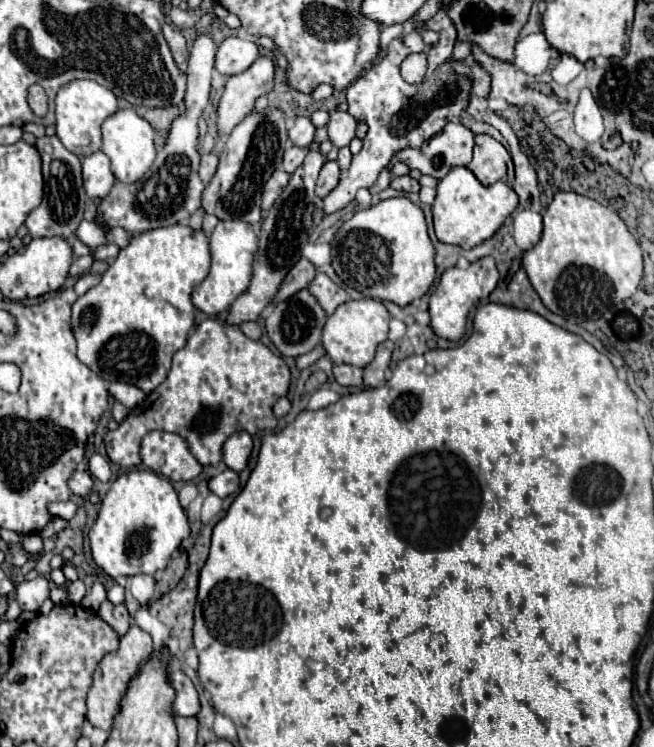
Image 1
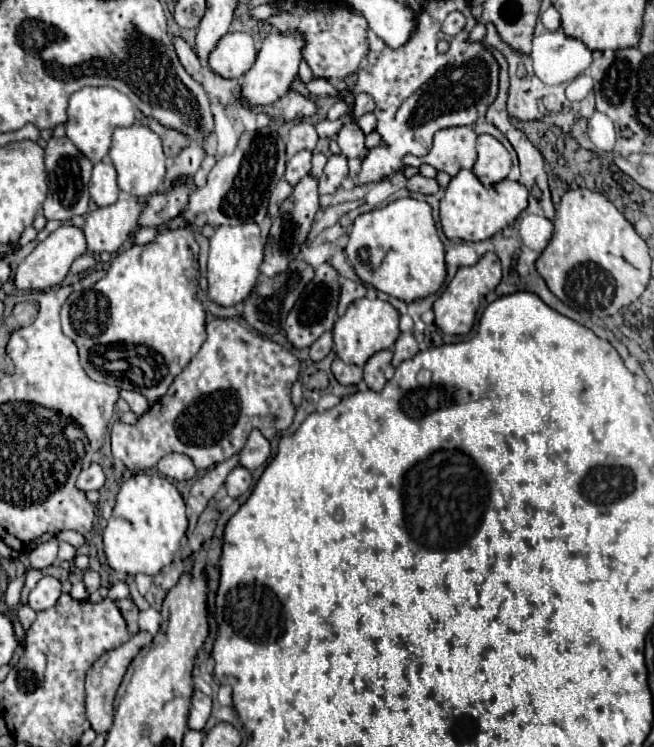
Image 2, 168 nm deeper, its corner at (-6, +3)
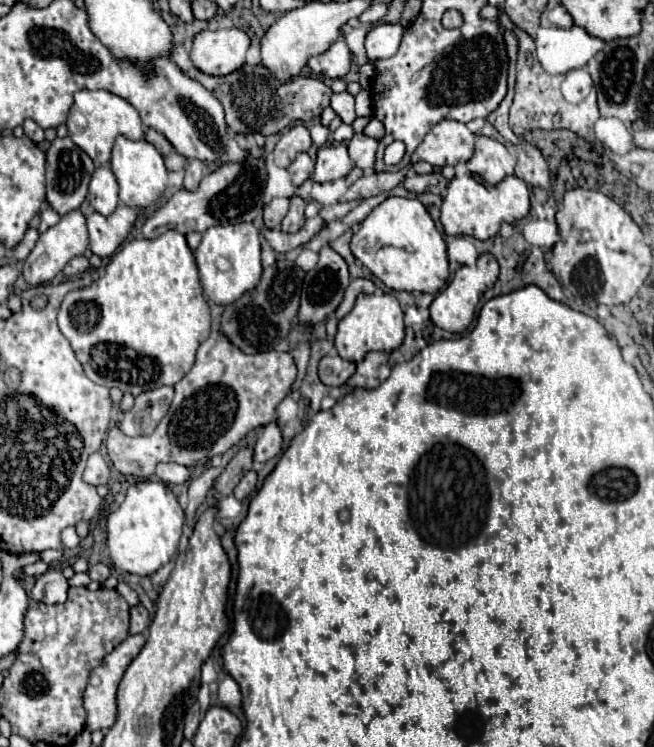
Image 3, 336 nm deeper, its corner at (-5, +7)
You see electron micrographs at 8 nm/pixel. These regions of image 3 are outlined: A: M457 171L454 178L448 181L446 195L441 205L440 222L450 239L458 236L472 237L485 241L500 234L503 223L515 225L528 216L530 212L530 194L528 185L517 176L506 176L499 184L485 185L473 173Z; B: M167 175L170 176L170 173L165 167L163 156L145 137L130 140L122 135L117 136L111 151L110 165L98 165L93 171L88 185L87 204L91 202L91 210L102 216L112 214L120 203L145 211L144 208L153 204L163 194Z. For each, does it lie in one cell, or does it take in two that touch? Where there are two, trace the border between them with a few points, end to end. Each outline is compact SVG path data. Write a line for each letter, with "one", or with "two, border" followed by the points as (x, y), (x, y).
A: one
B: two, border (110, 166), (110, 170), (118, 183), (117, 198), (120, 202)

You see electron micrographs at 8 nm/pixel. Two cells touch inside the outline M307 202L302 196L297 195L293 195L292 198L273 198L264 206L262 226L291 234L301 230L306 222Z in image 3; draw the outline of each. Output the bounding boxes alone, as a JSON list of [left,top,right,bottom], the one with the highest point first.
[[280,195,307,234],[262,198,290,229]]

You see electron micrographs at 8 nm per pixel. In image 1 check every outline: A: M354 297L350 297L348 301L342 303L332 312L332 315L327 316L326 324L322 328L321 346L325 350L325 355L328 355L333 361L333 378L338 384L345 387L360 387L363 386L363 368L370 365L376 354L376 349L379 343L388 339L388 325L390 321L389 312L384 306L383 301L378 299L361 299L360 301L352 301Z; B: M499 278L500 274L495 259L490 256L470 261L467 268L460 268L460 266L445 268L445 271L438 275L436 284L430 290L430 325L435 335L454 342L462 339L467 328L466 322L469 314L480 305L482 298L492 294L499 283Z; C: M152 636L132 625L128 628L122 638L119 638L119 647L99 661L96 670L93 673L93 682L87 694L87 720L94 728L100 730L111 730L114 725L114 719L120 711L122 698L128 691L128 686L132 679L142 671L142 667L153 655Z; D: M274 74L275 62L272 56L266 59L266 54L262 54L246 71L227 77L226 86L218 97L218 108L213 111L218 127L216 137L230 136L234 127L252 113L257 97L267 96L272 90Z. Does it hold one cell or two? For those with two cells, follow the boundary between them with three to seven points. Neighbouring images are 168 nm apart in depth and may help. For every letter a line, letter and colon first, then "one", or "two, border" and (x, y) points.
A: two, border (334, 365), (346, 363), (362, 368)
B: one
C: one
D: one

